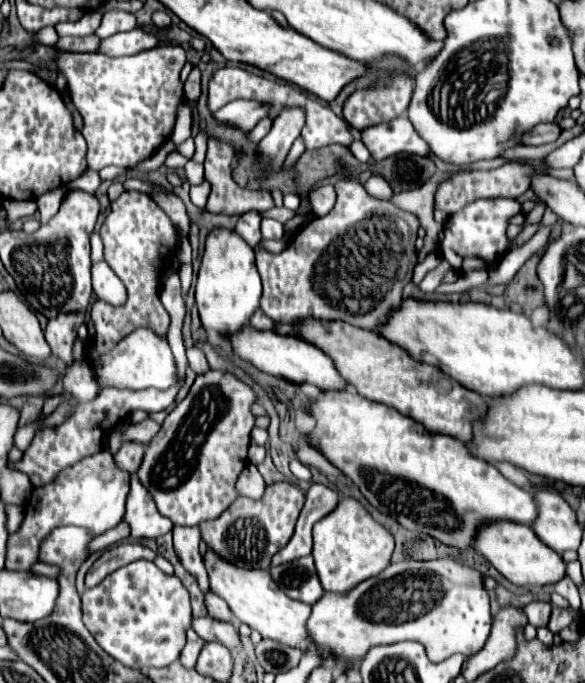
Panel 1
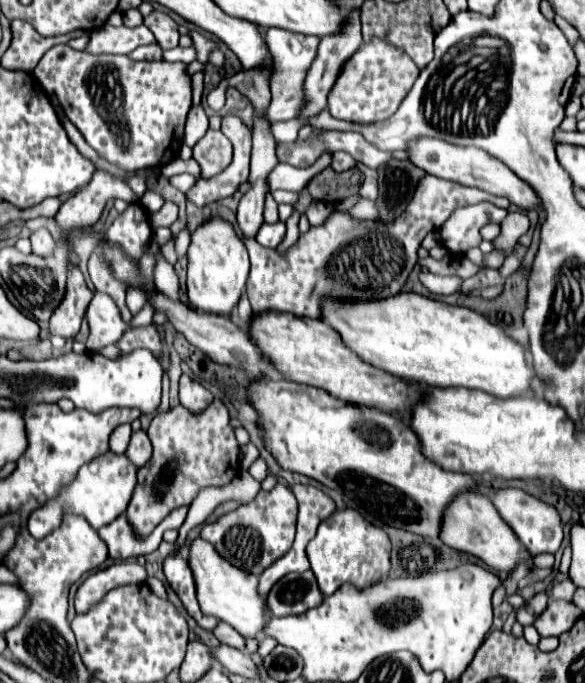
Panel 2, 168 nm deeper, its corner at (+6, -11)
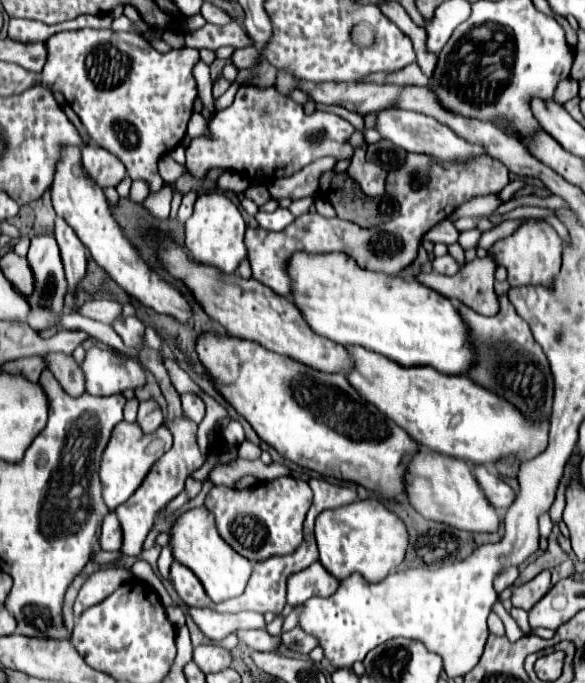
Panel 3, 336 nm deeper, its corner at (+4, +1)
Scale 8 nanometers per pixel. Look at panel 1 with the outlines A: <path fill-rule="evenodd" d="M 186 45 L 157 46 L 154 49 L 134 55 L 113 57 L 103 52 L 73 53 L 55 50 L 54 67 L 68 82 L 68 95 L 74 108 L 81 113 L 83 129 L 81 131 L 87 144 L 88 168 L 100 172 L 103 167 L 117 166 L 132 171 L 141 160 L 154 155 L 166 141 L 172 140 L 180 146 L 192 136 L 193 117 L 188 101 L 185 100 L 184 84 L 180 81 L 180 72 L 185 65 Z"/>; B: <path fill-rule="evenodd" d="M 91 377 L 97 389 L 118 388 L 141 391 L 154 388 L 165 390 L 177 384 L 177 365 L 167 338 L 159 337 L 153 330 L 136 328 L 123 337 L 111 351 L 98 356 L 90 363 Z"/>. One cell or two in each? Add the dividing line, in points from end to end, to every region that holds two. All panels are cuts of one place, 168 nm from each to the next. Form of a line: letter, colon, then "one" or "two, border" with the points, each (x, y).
A: two, border (185, 100), (177, 109), (170, 136), (171, 139)
B: one

